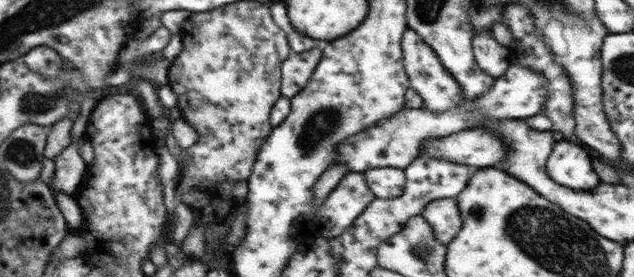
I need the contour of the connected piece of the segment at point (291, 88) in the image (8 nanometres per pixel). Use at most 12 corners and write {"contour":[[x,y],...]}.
{"contour":[[322,46],[292,52],[281,65],[281,95],[307,85]]}

